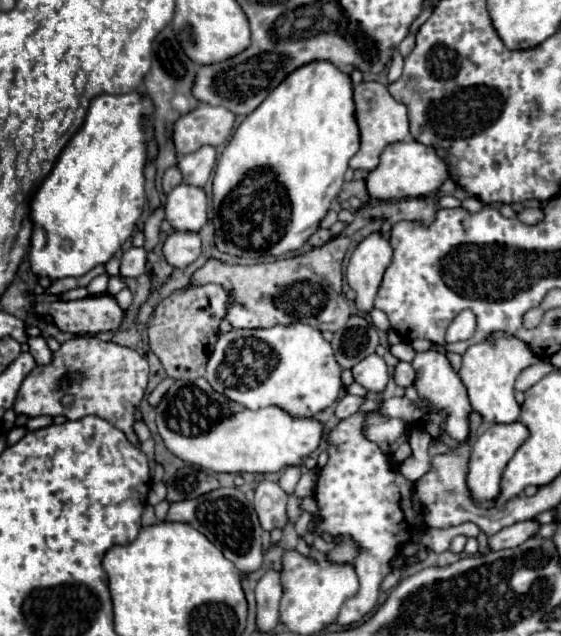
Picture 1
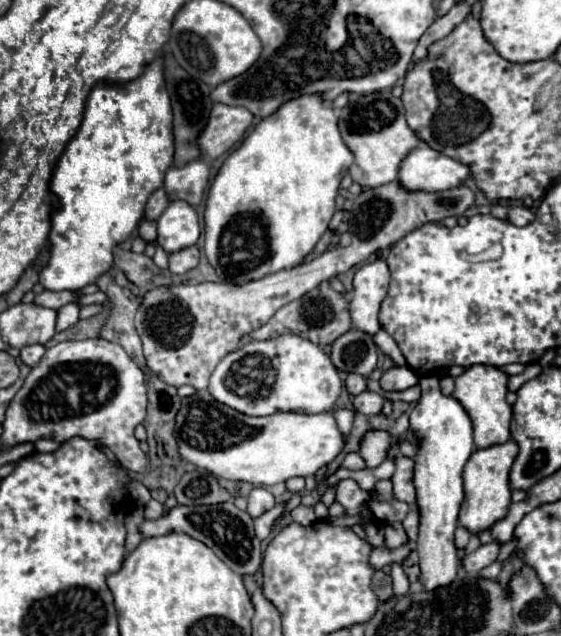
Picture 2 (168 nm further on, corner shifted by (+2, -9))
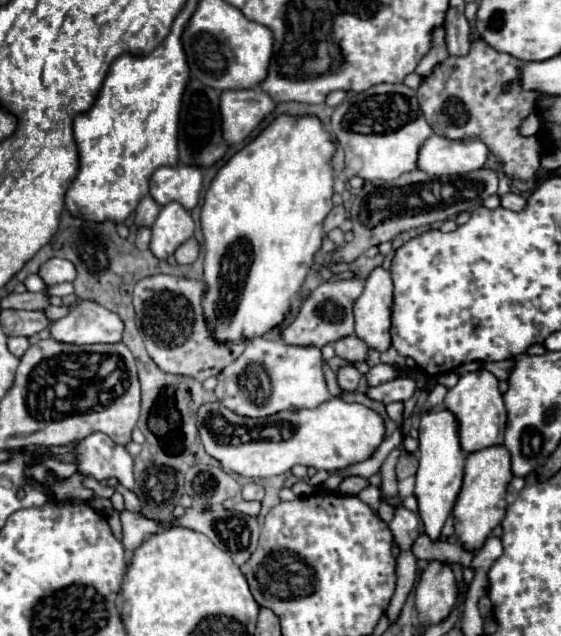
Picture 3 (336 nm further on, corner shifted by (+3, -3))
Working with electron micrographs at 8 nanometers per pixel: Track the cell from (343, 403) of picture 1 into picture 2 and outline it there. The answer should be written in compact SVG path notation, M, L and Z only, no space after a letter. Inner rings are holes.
M365 391L365 393L359 393L355 399L353 399L353 407L355 411L363 413L363 415L375 415L375 413L381 413L383 409L383 403L387 399L375 391Z

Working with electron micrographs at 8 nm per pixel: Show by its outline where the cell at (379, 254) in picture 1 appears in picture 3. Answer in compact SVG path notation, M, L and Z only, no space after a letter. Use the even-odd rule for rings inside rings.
M376 267L364 281L364 291L354 303L356 335L376 351L390 347L392 279L384 267Z

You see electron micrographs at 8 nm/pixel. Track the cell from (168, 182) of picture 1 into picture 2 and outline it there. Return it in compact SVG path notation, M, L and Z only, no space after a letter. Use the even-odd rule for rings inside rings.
M157 189L149 201L147 201L147 207L145 207L145 219L149 221L157 221L161 217L161 213L165 211L165 207L169 205L169 199L165 195L165 189Z

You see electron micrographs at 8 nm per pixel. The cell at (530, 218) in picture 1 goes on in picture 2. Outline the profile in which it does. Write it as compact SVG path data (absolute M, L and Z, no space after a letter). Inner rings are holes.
M515 205L515 207L511 207L511 209L509 209L507 219L509 219L513 225L523 227L523 225L527 225L527 223L531 223L531 221L535 219L535 213L533 213L531 209L523 207L523 205Z

